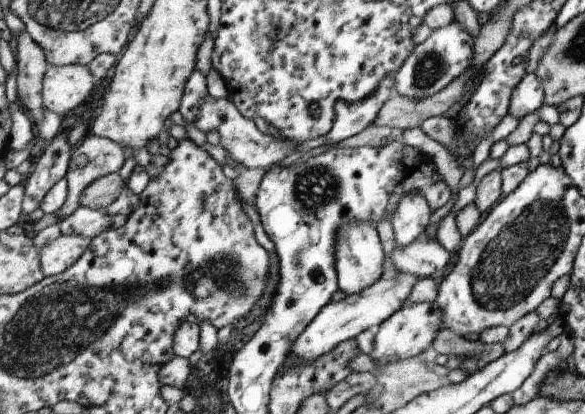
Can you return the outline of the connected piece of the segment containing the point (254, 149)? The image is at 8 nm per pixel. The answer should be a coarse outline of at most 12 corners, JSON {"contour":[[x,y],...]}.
{"contour":[[198,68],[179,112],[205,134],[218,131],[248,168],[278,165],[304,142],[260,131],[230,95],[210,97]]}

